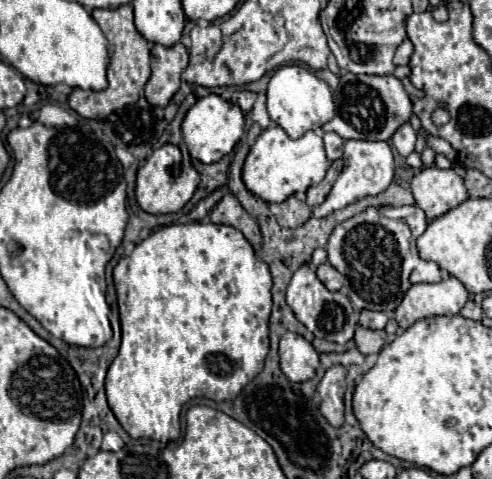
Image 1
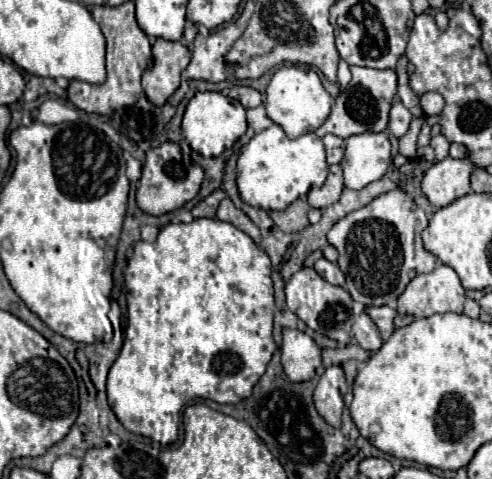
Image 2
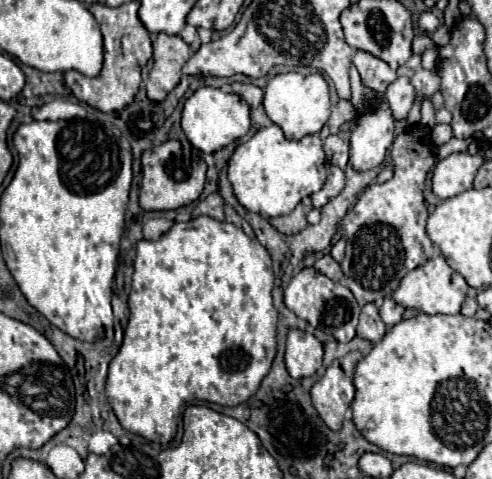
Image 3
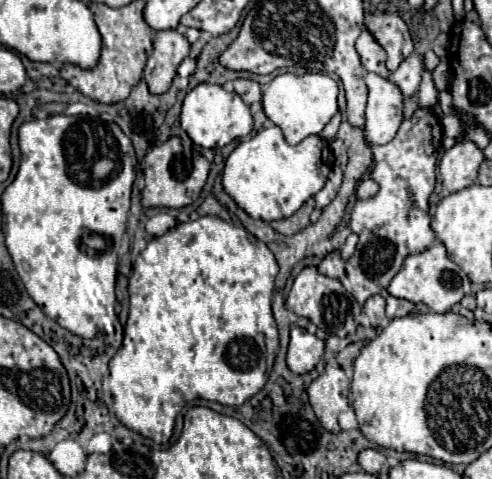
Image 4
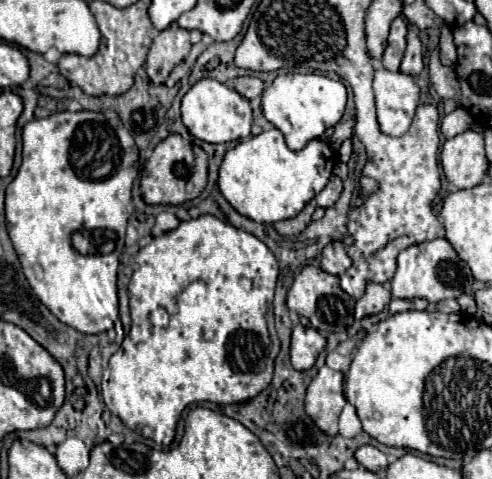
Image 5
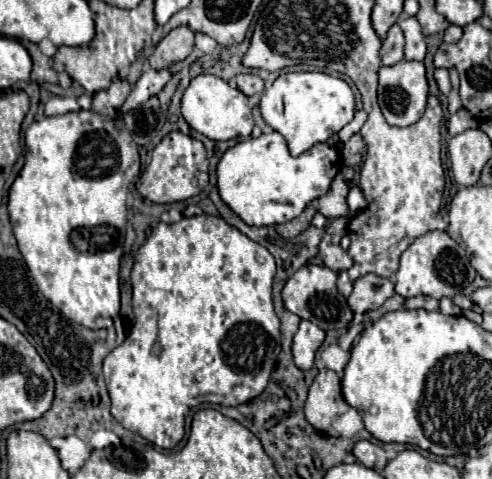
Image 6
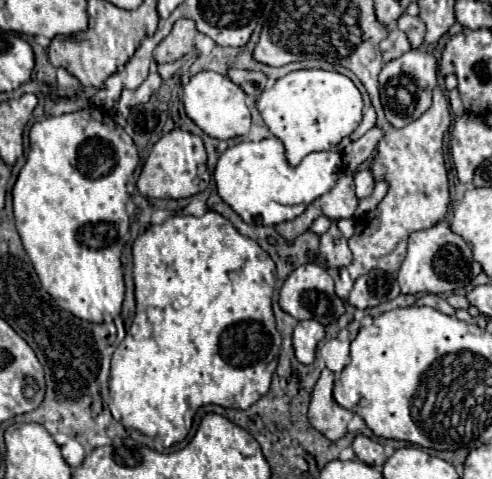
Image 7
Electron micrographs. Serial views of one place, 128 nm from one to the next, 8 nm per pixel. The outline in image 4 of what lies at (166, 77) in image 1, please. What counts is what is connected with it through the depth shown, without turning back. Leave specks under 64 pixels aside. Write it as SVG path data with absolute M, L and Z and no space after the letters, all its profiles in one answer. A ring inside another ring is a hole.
M178 30L156 32L154 52L150 56L154 66L146 78L148 90L152 94L164 94L170 88L176 76L176 68L184 58L188 58L188 52L190 52L190 42Z

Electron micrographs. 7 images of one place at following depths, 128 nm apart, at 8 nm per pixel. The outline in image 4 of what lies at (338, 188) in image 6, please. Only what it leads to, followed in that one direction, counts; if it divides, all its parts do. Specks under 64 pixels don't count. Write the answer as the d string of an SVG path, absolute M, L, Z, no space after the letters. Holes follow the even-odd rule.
M334 166L332 172L330 172L330 176L328 176L328 180L326 180L326 184L324 184L324 188L314 196L316 208L328 206L334 200L340 184L342 184L342 166Z

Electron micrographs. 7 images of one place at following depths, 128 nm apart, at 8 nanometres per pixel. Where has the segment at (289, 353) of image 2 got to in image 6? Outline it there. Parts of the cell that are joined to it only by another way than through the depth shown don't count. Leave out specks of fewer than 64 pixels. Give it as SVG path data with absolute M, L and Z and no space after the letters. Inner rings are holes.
M302 320L298 332L294 334L292 344L292 356L300 370L310 370L314 366L314 354L324 342L324 330L320 330L316 324Z

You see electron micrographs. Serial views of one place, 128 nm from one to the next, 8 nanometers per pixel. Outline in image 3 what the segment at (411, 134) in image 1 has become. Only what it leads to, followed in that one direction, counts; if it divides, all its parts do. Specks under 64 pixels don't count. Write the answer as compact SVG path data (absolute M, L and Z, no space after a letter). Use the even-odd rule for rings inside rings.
M400 76L394 80L386 90L386 102L390 106L390 112L394 120L406 120L412 102L414 102L414 88L410 84L408 76Z

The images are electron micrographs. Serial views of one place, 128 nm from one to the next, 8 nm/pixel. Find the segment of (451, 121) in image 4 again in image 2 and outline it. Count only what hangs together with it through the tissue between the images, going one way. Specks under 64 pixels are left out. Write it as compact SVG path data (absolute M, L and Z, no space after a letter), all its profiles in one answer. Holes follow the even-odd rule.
M438 134L438 136L434 136L432 140L430 140L430 146L434 148L434 152L436 152L436 160L444 160L446 156L448 156L448 148L450 148L450 142L442 136L442 134Z

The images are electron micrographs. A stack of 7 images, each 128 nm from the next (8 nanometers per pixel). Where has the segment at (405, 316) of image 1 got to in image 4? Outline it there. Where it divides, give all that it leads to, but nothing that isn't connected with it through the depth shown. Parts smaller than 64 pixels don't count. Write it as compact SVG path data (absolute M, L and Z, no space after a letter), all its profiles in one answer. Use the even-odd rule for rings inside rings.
M434 244L432 248L416 256L408 256L404 260L402 270L394 276L394 280L388 286L388 294L410 300L414 304L424 302L432 312L442 314L448 312L454 304L458 304L466 294L470 294L470 280L464 274L464 270L448 258L444 244Z

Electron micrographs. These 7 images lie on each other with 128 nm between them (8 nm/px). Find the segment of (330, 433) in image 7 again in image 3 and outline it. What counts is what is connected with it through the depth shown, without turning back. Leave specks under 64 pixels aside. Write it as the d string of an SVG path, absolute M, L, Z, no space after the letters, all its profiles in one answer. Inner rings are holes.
M338 362L328 366L324 376L310 390L312 404L330 430L342 428L344 412L352 402L352 394L354 394L354 384L342 372Z

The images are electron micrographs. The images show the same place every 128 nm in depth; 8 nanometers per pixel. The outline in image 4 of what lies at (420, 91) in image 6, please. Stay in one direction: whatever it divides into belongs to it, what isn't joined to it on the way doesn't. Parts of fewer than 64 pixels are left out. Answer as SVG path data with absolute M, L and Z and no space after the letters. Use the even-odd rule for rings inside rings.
M376 74L364 76L368 88L368 104L364 110L364 142L366 146L378 146L390 142L404 116L404 98L394 82Z

